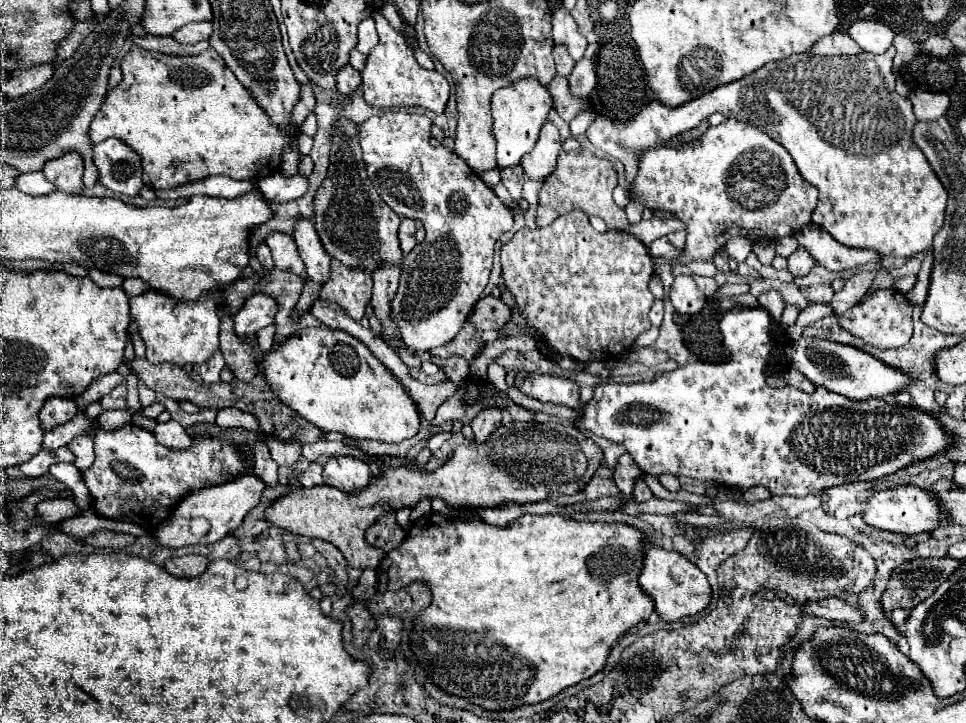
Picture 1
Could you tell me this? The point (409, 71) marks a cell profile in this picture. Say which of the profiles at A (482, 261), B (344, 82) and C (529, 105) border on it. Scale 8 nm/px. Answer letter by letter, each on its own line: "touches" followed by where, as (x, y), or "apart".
A: touches (387, 110)
B: touches (360, 81)
C: apart

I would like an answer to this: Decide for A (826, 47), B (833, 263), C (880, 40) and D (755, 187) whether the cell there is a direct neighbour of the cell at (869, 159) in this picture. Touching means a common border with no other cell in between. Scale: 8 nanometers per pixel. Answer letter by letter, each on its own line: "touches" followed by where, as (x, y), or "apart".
A: touches (853, 54)
B: touches (842, 243)
C: touches (877, 54)
D: touches (789, 155)

